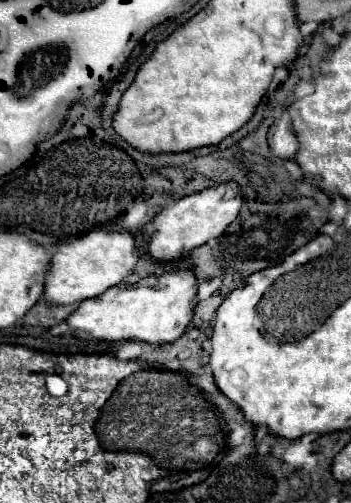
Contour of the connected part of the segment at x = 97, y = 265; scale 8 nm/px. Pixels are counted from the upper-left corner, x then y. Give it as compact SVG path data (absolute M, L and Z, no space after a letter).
M113 228L109 232L93 230L83 238L59 246L45 274L43 300L49 306L61 306L99 296L111 286L119 286L135 268L137 260L139 260L139 250L135 248L135 236L131 232L121 228Z

